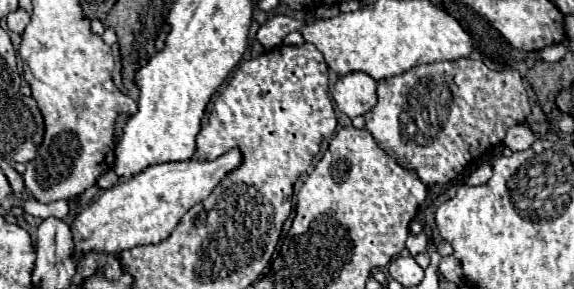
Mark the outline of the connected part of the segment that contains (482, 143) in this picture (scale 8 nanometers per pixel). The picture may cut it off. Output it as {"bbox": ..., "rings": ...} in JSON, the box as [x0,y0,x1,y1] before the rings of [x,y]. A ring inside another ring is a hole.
{"bbox":[365,59,531,187],"rings":[[[457,59],[457,61],[443,61],[443,63],[431,63],[431,65],[423,65],[423,67],[415,67],[399,77],[389,77],[389,79],[383,79],[377,83],[377,107],[373,107],[367,115],[365,115],[365,129],[373,135],[375,143],[385,151],[389,153],[391,157],[397,159],[397,163],[409,171],[413,171],[421,183],[425,187],[431,187],[431,185],[441,185],[441,183],[451,183],[455,181],[463,169],[477,157],[481,157],[493,143],[501,143],[505,139],[505,133],[509,129],[509,125],[517,125],[517,123],[523,123],[529,113],[531,113],[531,107],[529,107],[529,99],[527,99],[527,91],[525,91],[525,85],[523,85],[523,79],[519,75],[519,71],[493,71],[489,69],[485,63],[481,61],[473,61],[473,59]]]}

